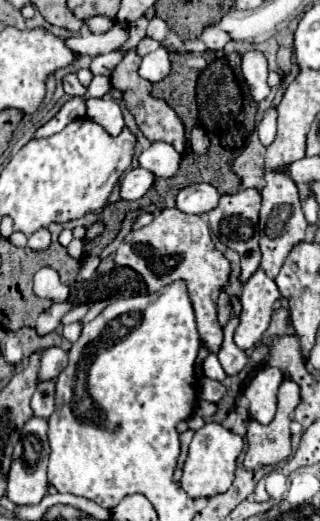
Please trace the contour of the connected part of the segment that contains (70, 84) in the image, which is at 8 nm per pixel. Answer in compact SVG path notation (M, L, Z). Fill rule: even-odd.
M66 74L62 78L62 86L64 86L64 92L70 94L70 96L82 96L86 92L86 88L78 82L76 74Z

